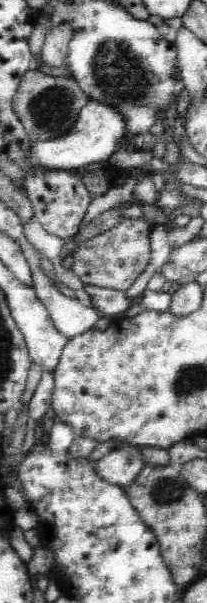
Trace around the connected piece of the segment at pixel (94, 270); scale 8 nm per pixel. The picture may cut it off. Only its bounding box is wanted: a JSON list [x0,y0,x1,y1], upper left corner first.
[72,218,151,292]

